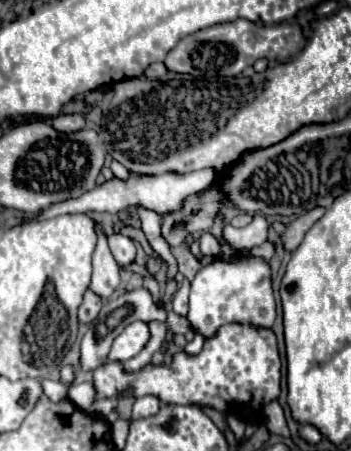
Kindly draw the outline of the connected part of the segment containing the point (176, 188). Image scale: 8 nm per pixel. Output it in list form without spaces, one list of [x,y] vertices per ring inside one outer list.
[[[203,169],[203,171],[195,171],[195,173],[187,173],[187,175],[175,175],[175,173],[165,173],[161,177],[145,177],[145,175],[131,175],[127,183],[113,179],[103,183],[101,187],[95,187],[93,191],[85,193],[79,199],[67,199],[63,203],[57,203],[45,211],[41,211],[39,219],[51,219],[57,215],[65,215],[65,213],[85,213],[85,211],[109,211],[109,213],[119,213],[129,205],[143,205],[147,209],[153,209],[157,215],[163,215],[167,211],[175,211],[181,207],[183,199],[191,193],[203,191],[205,187],[209,187],[213,181],[217,179],[213,169]]]

